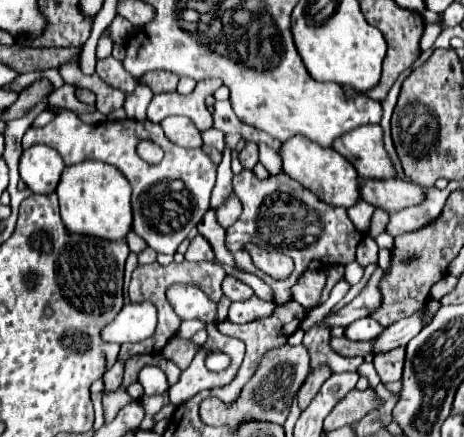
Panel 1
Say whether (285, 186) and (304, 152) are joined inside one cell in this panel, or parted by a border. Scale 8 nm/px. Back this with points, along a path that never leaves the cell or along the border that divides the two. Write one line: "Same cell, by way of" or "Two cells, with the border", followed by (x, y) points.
Two cells, with the border (283, 173), (289, 174), (290, 178), (299, 182), (304, 188), (310, 190), (312, 194), (316, 194), (322, 202), (327, 202), (330, 206), (337, 207)

